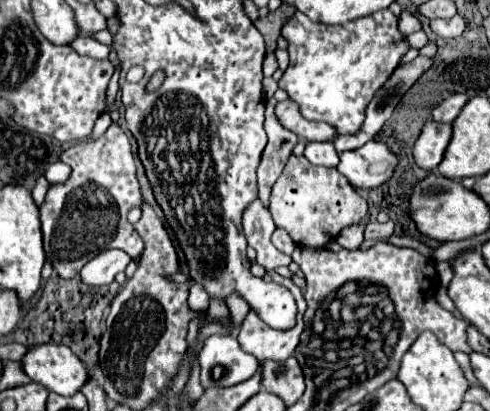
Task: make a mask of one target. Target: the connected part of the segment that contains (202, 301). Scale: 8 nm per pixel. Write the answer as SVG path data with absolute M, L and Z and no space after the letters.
M191 284L189 287L188 303L193 311L204 311L209 308L209 296L201 284Z

